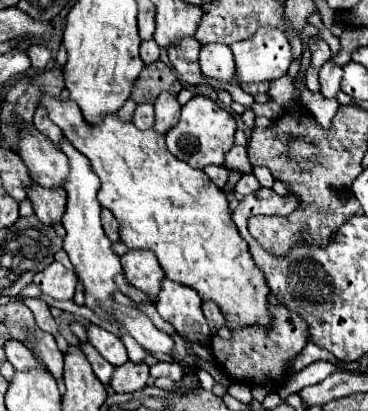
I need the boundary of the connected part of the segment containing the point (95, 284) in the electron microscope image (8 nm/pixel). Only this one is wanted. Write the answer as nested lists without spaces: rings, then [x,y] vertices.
[[[66,139],[60,141],[60,149],[64,151],[64,155],[68,157],[70,161],[70,173],[64,181],[64,189],[68,193],[68,201],[66,201],[66,209],[64,209],[64,215],[62,215],[62,225],[66,229],[66,237],[64,237],[64,251],[68,253],[72,265],[76,267],[76,273],[78,273],[78,279],[82,281],[82,285],[86,287],[86,307],[90,307],[100,319],[104,321],[110,321],[114,327],[118,327],[120,331],[120,339],[122,343],[126,345],[128,349],[128,357],[130,361],[134,363],[142,363],[142,359],[146,357],[146,351],[142,349],[142,345],[138,345],[130,335],[126,335],[126,331],[122,331],[122,327],[110,317],[110,309],[114,305],[112,301],[112,291],[116,291],[116,283],[114,283],[114,275],[122,271],[120,267],[120,259],[118,255],[112,253],[112,243],[110,239],[106,239],[106,233],[102,231],[102,225],[100,225],[100,203],[96,199],[96,193],[100,189],[100,179],[94,175],[88,159],[78,153]]]

